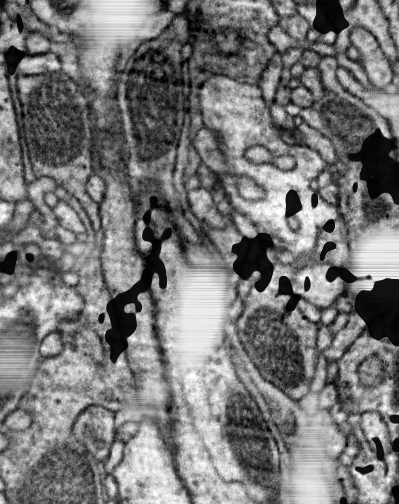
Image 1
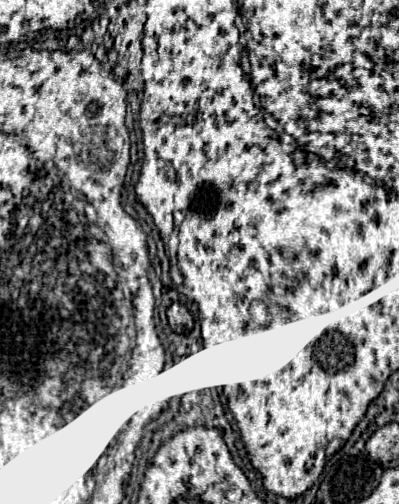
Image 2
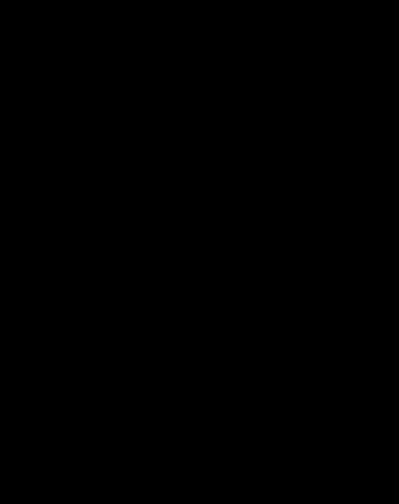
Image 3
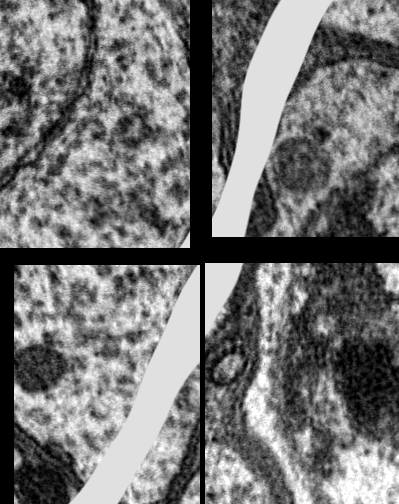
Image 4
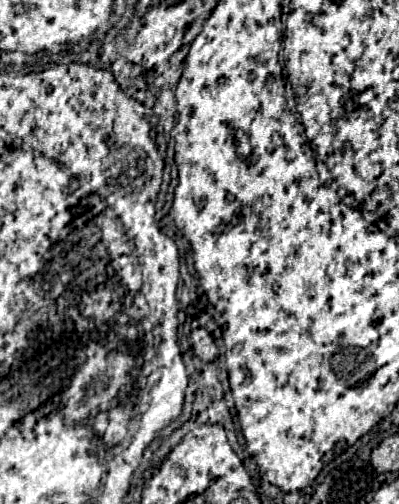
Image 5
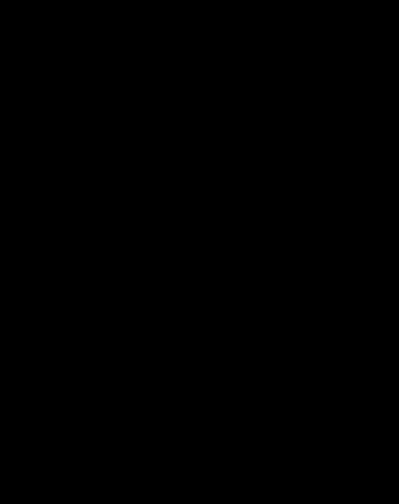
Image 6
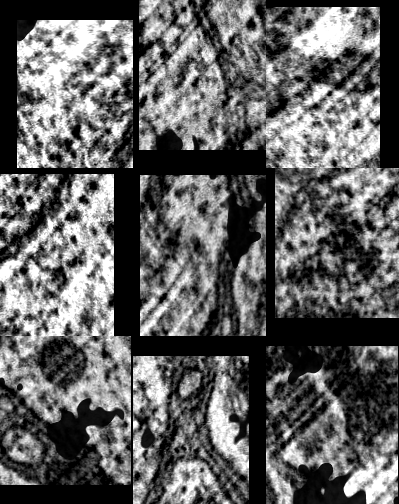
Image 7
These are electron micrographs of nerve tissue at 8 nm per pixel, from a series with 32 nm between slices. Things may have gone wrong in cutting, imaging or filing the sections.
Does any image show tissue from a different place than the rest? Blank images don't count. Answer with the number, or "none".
1

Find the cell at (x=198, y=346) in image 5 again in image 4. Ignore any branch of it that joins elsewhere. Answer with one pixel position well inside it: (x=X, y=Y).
(x=229, y=369)

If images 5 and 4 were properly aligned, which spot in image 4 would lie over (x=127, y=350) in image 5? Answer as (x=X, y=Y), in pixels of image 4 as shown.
(x=298, y=373)

